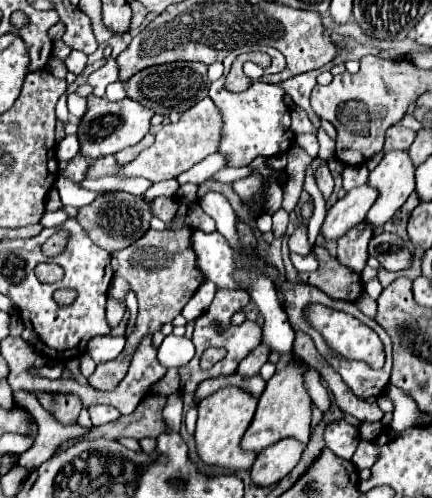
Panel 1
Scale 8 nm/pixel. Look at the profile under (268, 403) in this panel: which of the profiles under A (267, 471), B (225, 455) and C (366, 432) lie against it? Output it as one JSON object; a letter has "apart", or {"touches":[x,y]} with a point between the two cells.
{"A":{"touches":[282,440]},"B":{"touches":[246,430]},"C":"apart"}

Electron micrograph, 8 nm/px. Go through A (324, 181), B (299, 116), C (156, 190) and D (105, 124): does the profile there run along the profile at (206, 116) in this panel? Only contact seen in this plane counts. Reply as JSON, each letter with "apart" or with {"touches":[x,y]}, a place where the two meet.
{"A":"apart","B":"apart","C":{"touches":[165,179]},"D":{"touches":[103,156]}}

